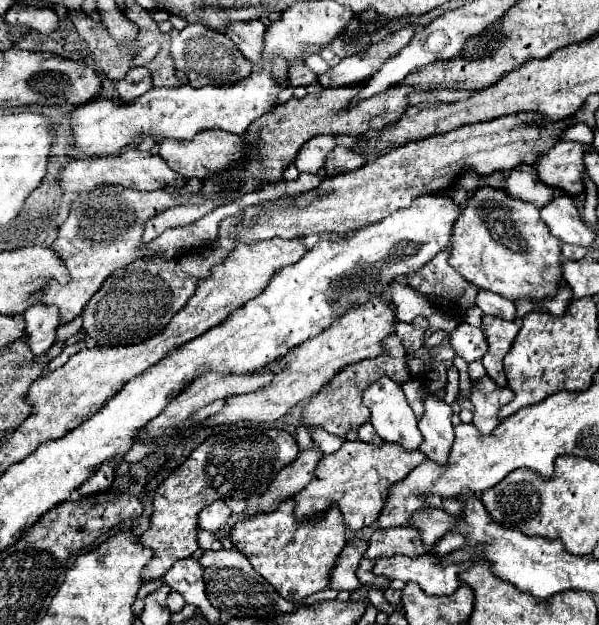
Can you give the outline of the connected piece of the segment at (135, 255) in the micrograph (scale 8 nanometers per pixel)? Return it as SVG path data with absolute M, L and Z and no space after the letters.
M101 186L91 192L81 192L71 204L69 216L59 226L57 240L53 242L53 250L65 260L65 266L71 272L71 282L65 286L51 282L39 302L59 306L63 324L79 316L89 298L101 288L113 270L153 256L153 252L141 250L145 246L141 240L145 222L173 206L179 206L179 196L173 196L165 190L137 192L121 186Z

